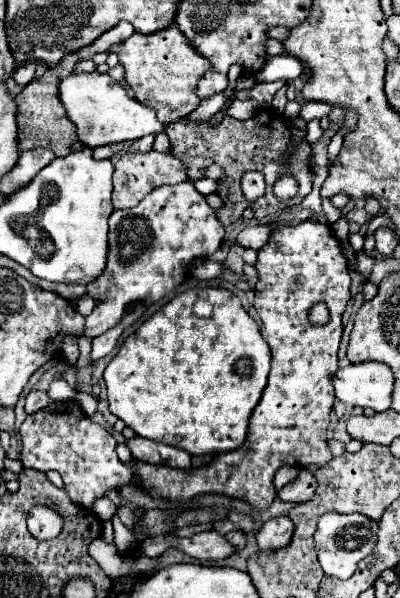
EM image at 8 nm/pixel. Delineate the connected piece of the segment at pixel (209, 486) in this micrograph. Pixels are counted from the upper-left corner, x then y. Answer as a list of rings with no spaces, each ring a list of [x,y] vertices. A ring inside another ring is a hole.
[[[305,220],[297,226],[279,226],[271,232],[269,242],[257,252],[257,264],[259,280],[255,284],[255,310],[259,318],[263,320],[261,334],[271,346],[273,364],[269,372],[267,388],[261,396],[259,406],[255,408],[251,416],[249,436],[245,444],[239,450],[225,452],[217,458],[215,464],[203,466],[199,470],[173,470],[165,466],[151,466],[141,464],[135,460],[141,486],[151,492],[153,496],[165,498],[165,500],[189,500],[203,492],[217,492],[227,494],[231,498],[247,500],[251,506],[267,508],[275,498],[275,486],[273,476],[283,464],[291,466],[323,466],[333,456],[327,446],[327,426],[329,426],[329,414],[331,406],[335,402],[333,384],[329,384],[329,376],[337,370],[337,350],[343,334],[341,314],[347,306],[347,300],[351,298],[351,276],[347,268],[347,260],[343,258],[341,244],[329,224],[317,222],[317,220]],[[323,302],[329,310],[329,322],[323,326],[309,322],[309,310],[313,304]]]

